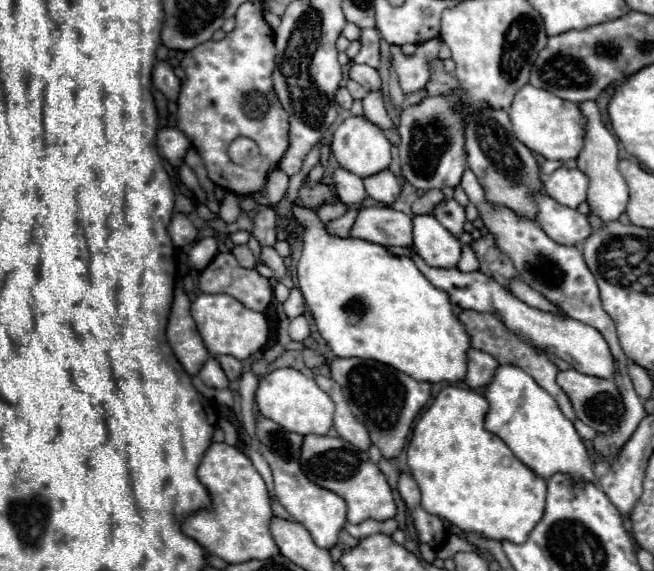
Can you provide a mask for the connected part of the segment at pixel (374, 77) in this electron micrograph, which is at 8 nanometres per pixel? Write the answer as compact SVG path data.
M353 64L349 70L349 78L355 82L361 82L369 92L371 90L381 90L381 76L375 68L367 64Z

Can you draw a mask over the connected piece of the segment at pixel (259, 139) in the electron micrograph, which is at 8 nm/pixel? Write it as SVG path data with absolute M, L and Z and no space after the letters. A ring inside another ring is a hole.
M245 2L239 6L235 18L237 18L237 26L223 40L217 40L217 42L209 40L207 44L199 44L199 48L193 48L181 60L181 68L185 70L187 80L181 86L181 94L177 102L177 120L179 120L179 128L187 134L187 138L197 148L199 156L203 158L209 178L225 190L231 190L237 194L249 194L263 188L267 172L273 170L279 164L281 156L285 154L289 146L289 138L287 138L289 122L287 122L287 112L273 90L271 74L275 70L275 40L273 40L271 26L263 18L263 10L253 2ZM239 136L247 136L257 142L261 150L259 168L249 170L245 166L235 164L227 156L229 144Z

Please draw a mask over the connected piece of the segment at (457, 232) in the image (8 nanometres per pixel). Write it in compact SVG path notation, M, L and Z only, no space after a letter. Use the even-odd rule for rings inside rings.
M449 200L445 204L437 204L433 208L433 216L453 234L453 236L461 236L463 234L463 224L465 224L465 208L461 204L457 204L455 200Z

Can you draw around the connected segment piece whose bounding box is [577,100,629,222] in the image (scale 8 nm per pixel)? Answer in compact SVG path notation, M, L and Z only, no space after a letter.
M587 100L583 104L577 104L579 110L585 114L587 118L587 128L585 128L585 138L583 138L583 148L577 156L577 166L579 170L583 170L589 176L589 194L587 194L587 202L591 206L591 212L597 214L603 222L611 222L617 220L627 206L629 200L629 192L627 192L627 184L623 180L623 176L617 170L617 162L619 162L619 146L615 136L603 126L601 122L601 114L595 102Z

